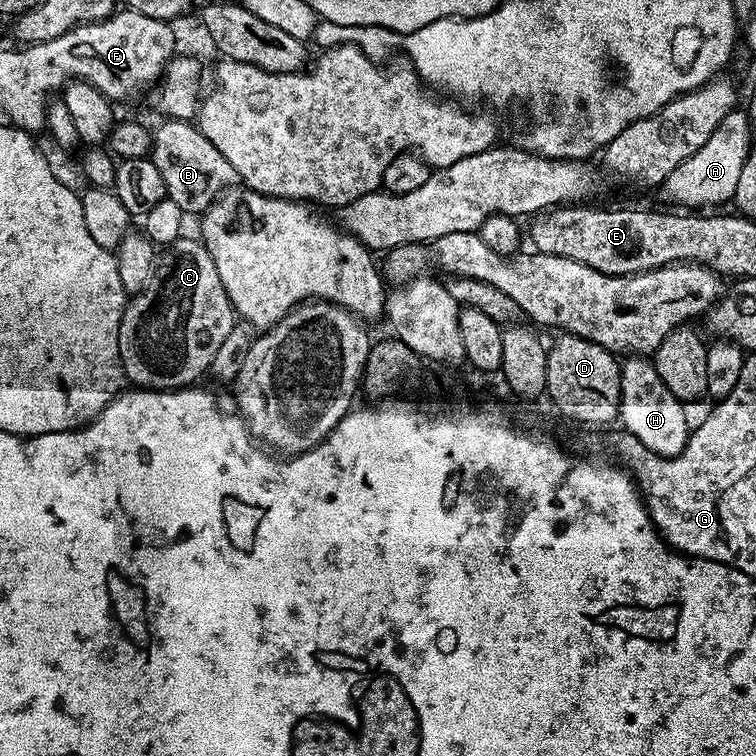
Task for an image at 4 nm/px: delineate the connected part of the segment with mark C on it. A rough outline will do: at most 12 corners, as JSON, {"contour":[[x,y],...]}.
{"contour":[[199,239],[125,303],[136,388],[195,385],[238,321]]}

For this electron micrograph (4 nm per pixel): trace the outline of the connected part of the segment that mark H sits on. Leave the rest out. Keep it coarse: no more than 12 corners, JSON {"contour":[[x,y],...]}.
{"contour":[[648,358],[619,365],[623,431],[656,456],[688,444],[685,405]]}

